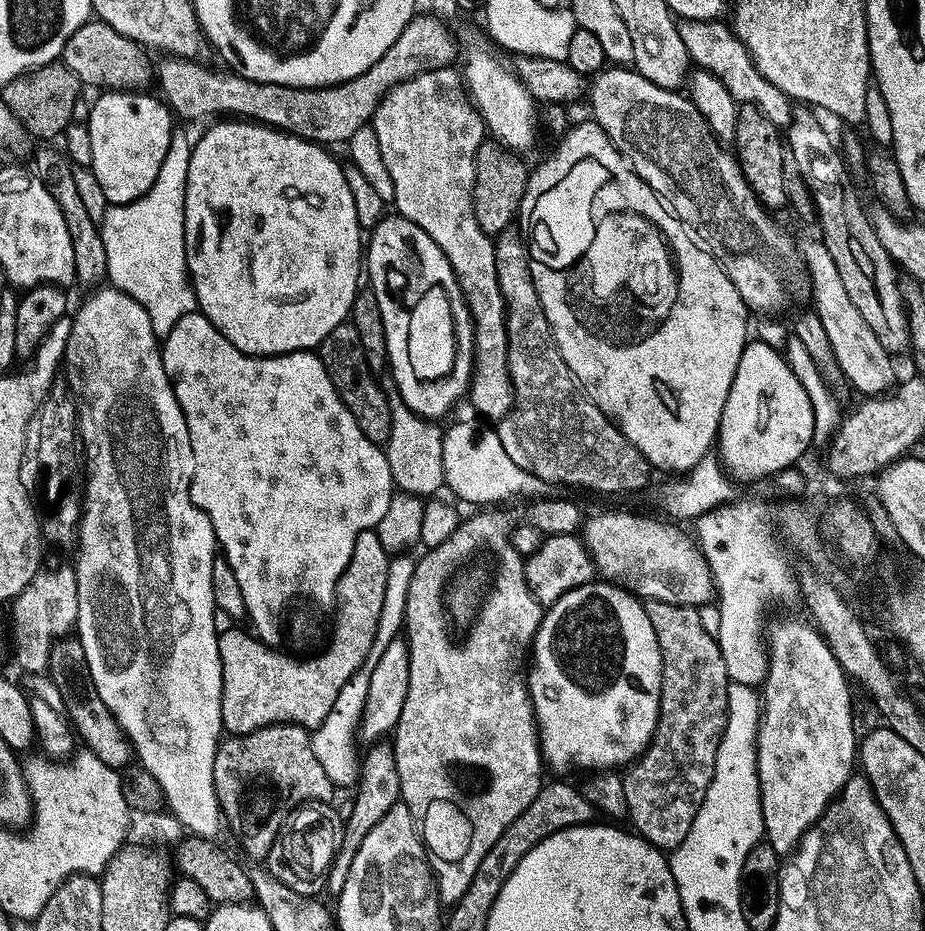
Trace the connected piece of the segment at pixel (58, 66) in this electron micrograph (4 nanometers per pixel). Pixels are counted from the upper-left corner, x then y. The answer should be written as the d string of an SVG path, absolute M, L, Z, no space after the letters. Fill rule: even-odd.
M57 62L19 76L2 89L2 98L20 119L20 125L29 137L37 136L40 142L52 142L55 136L63 137L77 119L76 107L80 104L80 92L82 85L79 78L63 62Z

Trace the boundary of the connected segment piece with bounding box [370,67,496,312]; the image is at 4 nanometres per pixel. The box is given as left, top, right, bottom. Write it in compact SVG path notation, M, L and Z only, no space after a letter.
M446 67L433 72L423 72L421 76L415 76L414 79L402 82L394 90L390 90L378 106L376 119L370 126L378 134L382 162L386 162L390 178L394 178L395 211L426 230L426 234L430 234L430 238L438 242L442 254L446 254L454 270L456 281L460 283L464 303L473 312L475 308L480 308L476 286L480 286L482 264L496 261L493 237L486 235L474 214L476 159L481 146L486 143L486 129L484 120L466 91L461 73L452 71L456 70Z

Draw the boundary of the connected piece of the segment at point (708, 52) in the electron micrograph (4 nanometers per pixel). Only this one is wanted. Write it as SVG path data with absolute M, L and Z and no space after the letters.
M684 22L679 25L682 38L692 56L693 65L697 69L714 74L722 86L735 98L737 105L754 104L774 122L781 130L786 130L792 125L794 119L794 101L787 96L778 86L774 86L758 70L758 66L748 53L747 46L736 37L735 31L728 28L724 22Z

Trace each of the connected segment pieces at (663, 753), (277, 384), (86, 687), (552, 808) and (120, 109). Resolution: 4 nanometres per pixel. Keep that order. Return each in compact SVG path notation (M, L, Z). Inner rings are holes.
M657 600L647 601L646 607L650 618L650 626L654 626L654 634L658 634L658 646L662 650L664 677L662 678L662 698L660 699L660 724L656 727L656 736L652 740L652 745L648 747L648 751L627 769L624 776L626 802L628 803L627 819L632 820L633 826L631 825L631 827L635 829L641 840L645 840L648 844L659 848L665 854L671 854L682 846L682 842L686 842L686 838L690 838L690 830L694 830L694 818L698 818L698 810L702 810L702 802L714 782L718 750L722 746L722 738L728 725L728 686L730 681L726 670L726 661L723 658L717 637L711 631L708 633L708 628L704 625L703 618L700 617L703 615L697 609L678 606L670 602L658 602Z
M202 314L182 318L182 322L178 322L178 326L174 326L172 333L163 341L162 351L166 374L172 379L172 389L184 411L190 430L190 442L194 446L196 477L192 480L192 500L207 514L214 526L219 551L228 560L238 578L251 622L260 624L264 620L264 590L272 590L272 612L278 610L280 604L288 600L288 596L296 596L296 592L308 592L335 605L336 587L342 574L350 566L358 538L364 532L379 529L382 518L386 518L386 510L390 510L394 485L387 451L381 445L370 442L366 434L362 434L358 422L354 422L354 414L350 414L350 410L344 405L344 399L338 394L326 366L315 351L292 352L289 356L271 358L247 356L242 354L242 350L235 348Z
M65 639L52 651L50 675L58 686L58 690L62 690L63 707L66 712L68 708L67 715L70 717L79 739L83 743L85 740L88 743L85 744L87 751L93 752L99 760L106 762L106 766L124 770L124 767L134 760L134 749L127 734L120 728L119 722L112 717L110 710L102 702L102 698L96 695L96 686L92 683L92 673L88 671L87 666L88 659L79 639Z
M549 781L540 789L538 798L518 818L518 822L502 836L498 852L506 856L504 860L504 874L508 870L516 869L522 858L536 848L541 842L548 840L555 833L563 832L567 828L589 827L599 819L599 812L590 802L586 801L583 793L564 782Z
M108 90L92 108L92 117L86 120L93 147L92 172L96 181L102 185L109 205L123 206L140 200L158 182L158 174L162 170L162 162L166 162L166 154L172 145L174 129L172 129L173 113L167 103L155 100L152 94L126 92L123 90Z

